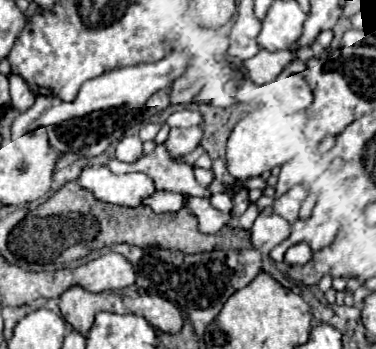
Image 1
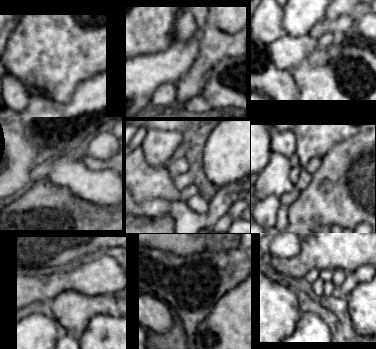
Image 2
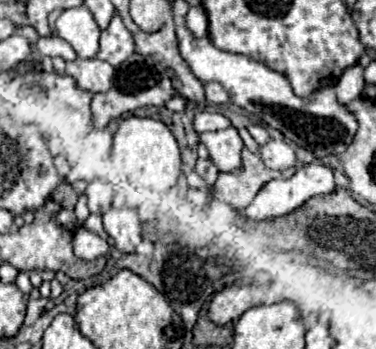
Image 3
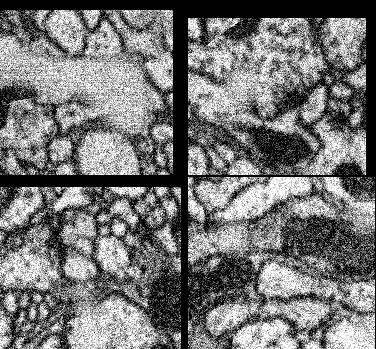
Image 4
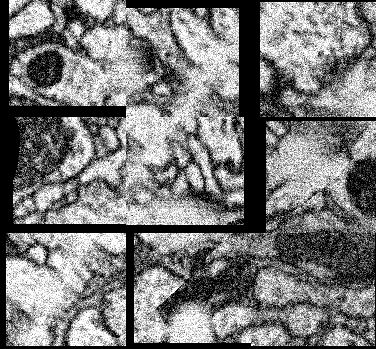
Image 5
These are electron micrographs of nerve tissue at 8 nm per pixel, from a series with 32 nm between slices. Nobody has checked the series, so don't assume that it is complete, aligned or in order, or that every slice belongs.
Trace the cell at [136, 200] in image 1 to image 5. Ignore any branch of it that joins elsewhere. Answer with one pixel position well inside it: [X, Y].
[326, 171]

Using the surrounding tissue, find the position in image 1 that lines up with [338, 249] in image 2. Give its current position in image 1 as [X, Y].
[354, 255]

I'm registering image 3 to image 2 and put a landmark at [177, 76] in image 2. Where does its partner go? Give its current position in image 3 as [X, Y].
[203, 75]

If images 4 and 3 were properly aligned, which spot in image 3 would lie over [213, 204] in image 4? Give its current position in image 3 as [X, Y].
[237, 203]

